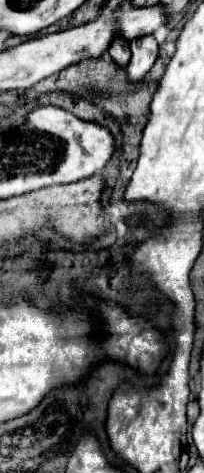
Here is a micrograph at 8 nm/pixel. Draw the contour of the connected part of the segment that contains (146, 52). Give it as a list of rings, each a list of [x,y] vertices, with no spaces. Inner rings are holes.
[[[143,35],[141,39],[133,39],[129,47],[131,47],[131,61],[127,65],[127,71],[133,81],[139,81],[157,59],[157,39],[153,35]]]

